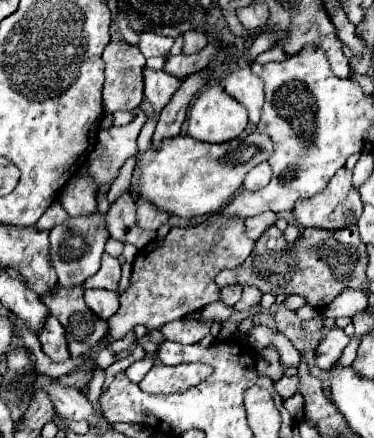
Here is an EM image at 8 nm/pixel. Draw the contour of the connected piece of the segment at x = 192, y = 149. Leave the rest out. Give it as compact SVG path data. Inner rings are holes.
M252 132L244 140L228 140L224 144L204 144L190 136L176 136L164 140L156 152L148 148L142 156L138 194L140 198L154 202L160 210L180 218L216 214L236 194L246 174L254 166L266 162L272 150L272 140L268 134L260 132Z

